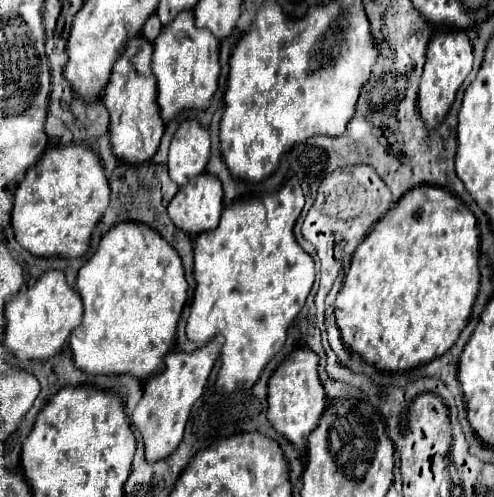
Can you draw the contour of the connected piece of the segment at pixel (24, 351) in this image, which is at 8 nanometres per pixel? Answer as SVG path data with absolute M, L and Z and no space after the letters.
M46 271L32 287L20 291L4 309L4 344L18 359L48 359L62 351L72 329L82 321L80 295L68 287L62 271Z

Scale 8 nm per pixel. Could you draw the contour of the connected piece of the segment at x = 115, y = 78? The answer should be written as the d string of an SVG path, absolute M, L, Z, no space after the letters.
M144 37L132 39L126 45L126 51L122 51L120 57L116 59L108 89L104 91L102 97L110 113L112 153L116 159L128 165L138 165L152 159L154 153L158 151L164 133L164 121L156 105L156 79L150 71L150 61L152 61L152 45Z

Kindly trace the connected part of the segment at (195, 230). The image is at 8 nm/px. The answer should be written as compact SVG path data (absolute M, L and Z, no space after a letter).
M208 173L180 187L168 205L168 215L176 229L196 237L208 229L216 229L222 215L222 183Z

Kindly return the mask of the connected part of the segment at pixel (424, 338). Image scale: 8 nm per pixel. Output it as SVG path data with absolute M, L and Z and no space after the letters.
M434 185L408 191L360 243L336 297L334 315L346 347L378 371L390 373L402 373L444 355L468 323L478 293L478 243L476 217L458 197Z

